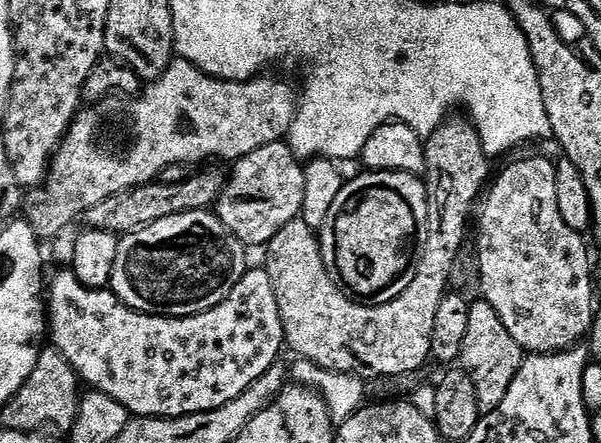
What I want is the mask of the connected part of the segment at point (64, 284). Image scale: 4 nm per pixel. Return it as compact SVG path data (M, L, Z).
M70 268L60 270L63 271L52 282L51 279L49 282L50 345L59 350L61 356L65 356L67 363L79 373L80 379L86 385L88 382L88 387L91 390L99 390L103 394L113 396L113 400L117 400L117 404L121 404L127 409L128 415L140 418L180 418L186 414L200 414L201 412L209 412L213 408L221 408L221 404L229 404L229 400L237 400L237 396L241 396L241 392L245 392L245 388L249 388L258 378L265 376L265 372L269 372L269 368L280 361L279 353L285 350L283 325L277 308L277 296L273 296L273 284L266 269L248 269L247 275L240 280L237 288L233 288L233 292L229 292L229 296L225 296L225 300L221 300L221 304L217 304L217 308L194 314L188 318L160 318L154 314L143 314L140 310L129 308L110 289L89 290L81 284L81 280L77 280L77 276Z

